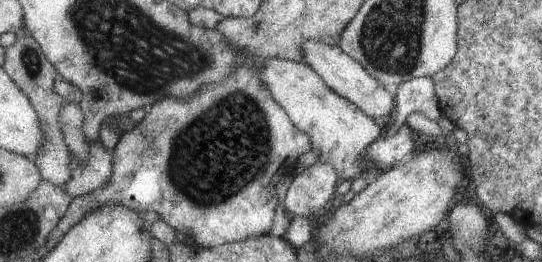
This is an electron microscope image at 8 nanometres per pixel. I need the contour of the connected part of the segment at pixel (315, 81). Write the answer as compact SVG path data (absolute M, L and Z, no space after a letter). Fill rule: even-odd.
M273 59L265 65L261 75L263 81L269 85L273 97L277 99L277 105L285 107L293 123L311 137L311 151L319 151L321 163L333 165L341 181L353 181L363 171L377 167L377 163L371 161L369 153L371 145L385 137L381 121L369 117L357 103L335 93L335 89L327 85L325 77L321 77L309 63Z

